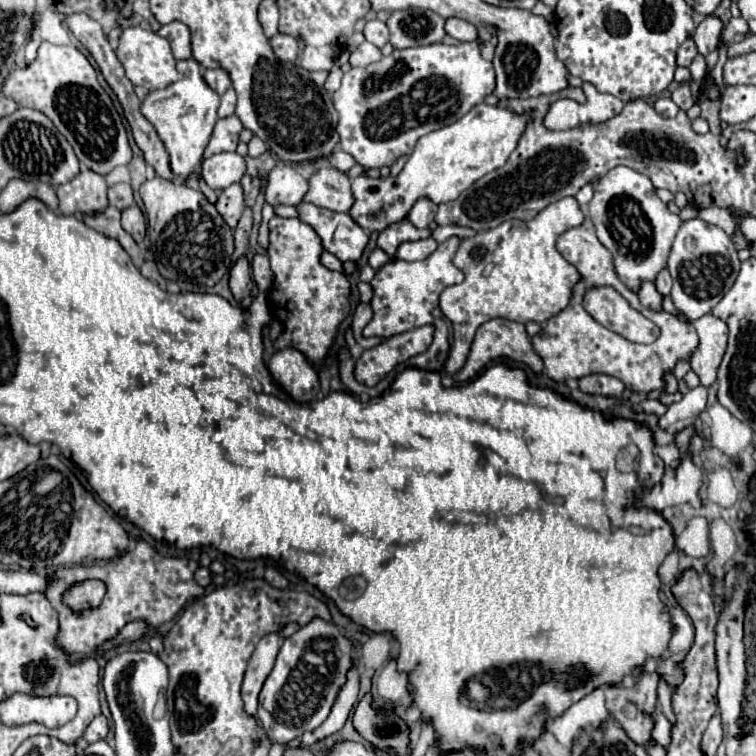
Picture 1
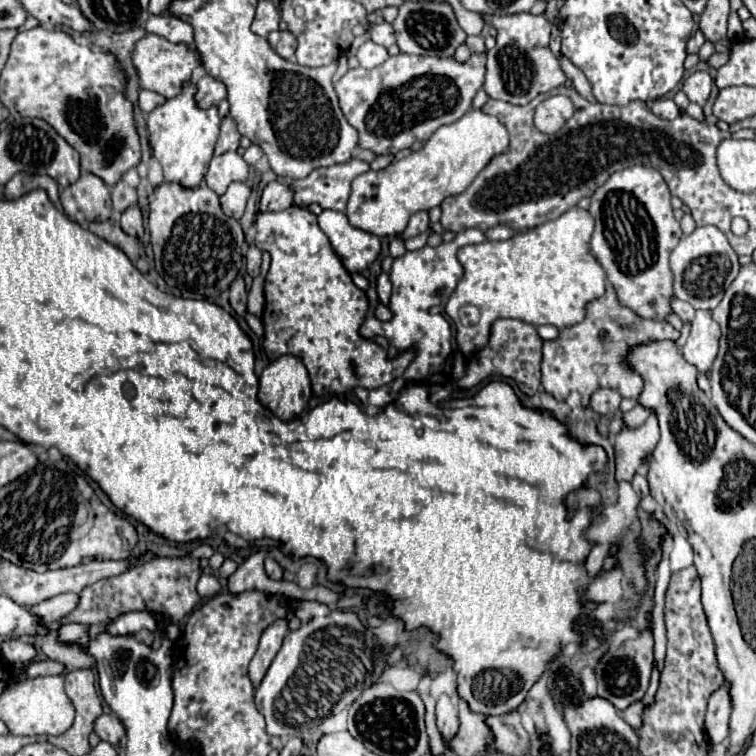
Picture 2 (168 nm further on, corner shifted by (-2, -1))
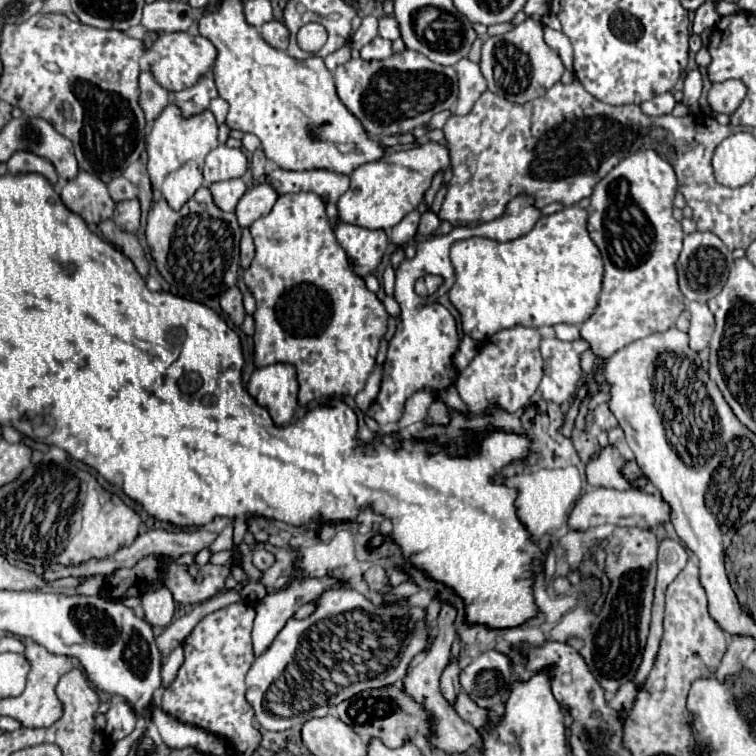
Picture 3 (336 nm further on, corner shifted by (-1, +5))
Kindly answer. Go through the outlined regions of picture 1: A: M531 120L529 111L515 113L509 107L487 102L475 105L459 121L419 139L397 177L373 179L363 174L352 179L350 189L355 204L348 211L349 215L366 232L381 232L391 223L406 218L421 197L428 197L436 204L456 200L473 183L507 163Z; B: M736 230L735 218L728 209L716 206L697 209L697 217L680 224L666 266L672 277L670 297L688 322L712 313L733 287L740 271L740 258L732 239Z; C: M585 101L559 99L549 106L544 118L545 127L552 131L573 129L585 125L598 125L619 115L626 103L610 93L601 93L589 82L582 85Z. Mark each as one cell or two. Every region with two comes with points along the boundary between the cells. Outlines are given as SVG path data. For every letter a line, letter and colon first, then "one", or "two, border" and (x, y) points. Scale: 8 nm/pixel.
A: one
B: two, border (697, 216), (709, 223), (720, 226), (731, 236)
C: one

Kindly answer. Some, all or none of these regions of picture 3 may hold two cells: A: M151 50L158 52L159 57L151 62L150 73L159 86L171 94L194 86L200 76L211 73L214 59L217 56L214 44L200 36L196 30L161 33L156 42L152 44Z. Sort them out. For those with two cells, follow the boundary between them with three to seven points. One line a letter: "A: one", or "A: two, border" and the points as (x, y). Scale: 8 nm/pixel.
A: one

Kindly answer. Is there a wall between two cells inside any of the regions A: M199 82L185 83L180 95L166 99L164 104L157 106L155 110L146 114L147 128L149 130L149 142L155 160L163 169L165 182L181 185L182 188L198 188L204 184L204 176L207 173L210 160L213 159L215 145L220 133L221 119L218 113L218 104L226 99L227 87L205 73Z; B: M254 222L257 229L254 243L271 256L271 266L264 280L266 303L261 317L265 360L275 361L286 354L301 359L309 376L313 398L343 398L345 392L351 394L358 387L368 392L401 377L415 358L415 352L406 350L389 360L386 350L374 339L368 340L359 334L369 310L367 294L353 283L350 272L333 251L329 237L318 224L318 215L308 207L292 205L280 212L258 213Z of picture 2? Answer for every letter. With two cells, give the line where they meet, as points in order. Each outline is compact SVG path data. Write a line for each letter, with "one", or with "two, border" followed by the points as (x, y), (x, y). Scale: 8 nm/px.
A: two, border (194, 82), (194, 101), (196, 105), (202, 108), (212, 105), (217, 107)
B: one

